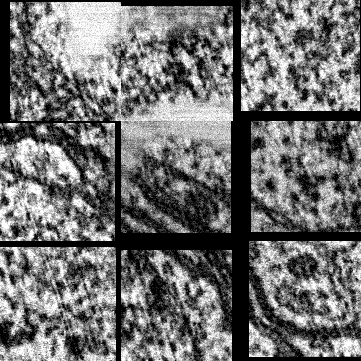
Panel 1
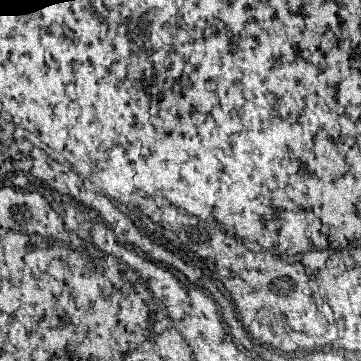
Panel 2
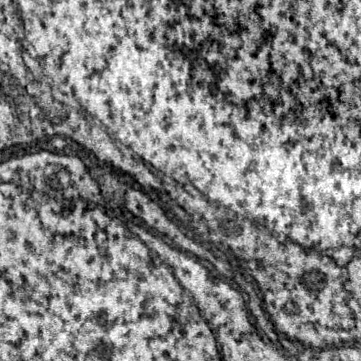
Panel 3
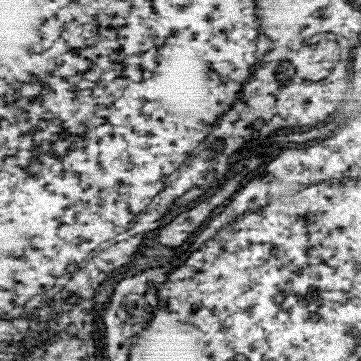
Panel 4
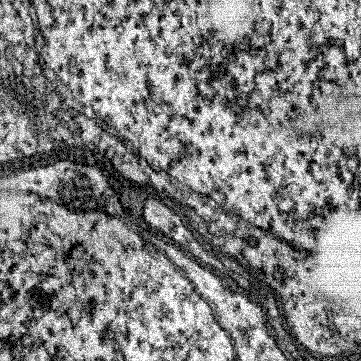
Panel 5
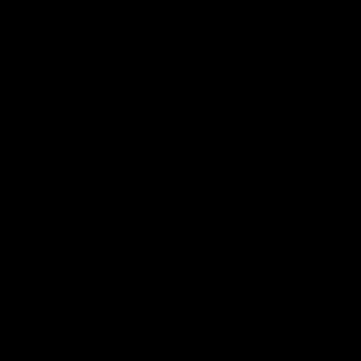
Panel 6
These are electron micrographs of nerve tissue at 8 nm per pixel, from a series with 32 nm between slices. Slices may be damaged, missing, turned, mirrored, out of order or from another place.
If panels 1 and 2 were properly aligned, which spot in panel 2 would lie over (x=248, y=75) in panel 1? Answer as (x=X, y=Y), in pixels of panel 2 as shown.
(x=223, y=103)

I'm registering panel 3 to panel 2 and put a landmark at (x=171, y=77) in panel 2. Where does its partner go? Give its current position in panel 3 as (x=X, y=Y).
(x=206, y=68)

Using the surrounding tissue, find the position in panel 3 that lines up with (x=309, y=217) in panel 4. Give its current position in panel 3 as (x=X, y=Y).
(x=179, y=332)

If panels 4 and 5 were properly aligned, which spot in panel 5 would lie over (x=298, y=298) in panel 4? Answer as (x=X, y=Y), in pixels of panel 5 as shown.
(x=116, y=348)

